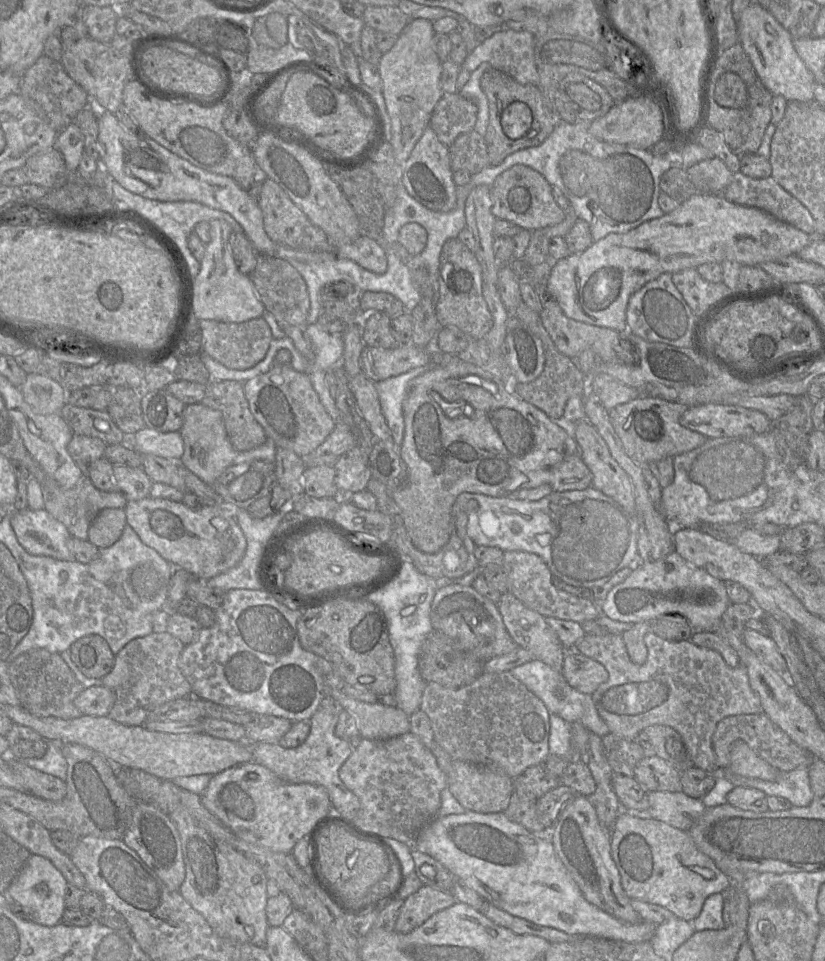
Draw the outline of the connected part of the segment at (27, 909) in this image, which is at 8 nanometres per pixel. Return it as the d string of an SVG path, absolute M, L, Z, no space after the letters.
M31 854L24 867L12 881L6 896L17 903L25 914L25 919L33 923L52 927L62 921L65 908L67 881L62 873L47 858Z

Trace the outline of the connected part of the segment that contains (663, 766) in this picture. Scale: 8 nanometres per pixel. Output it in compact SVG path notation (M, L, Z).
M655 755L644 757L635 767L633 777L649 791L682 791L681 773Z

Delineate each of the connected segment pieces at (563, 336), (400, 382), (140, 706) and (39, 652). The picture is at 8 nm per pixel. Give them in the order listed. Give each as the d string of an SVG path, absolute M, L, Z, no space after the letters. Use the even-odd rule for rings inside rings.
M552 298L543 304L539 316L557 350L566 357L574 359L585 350L592 350L598 355L603 363L622 363L617 358L615 352L616 346L622 338L621 333L609 328L590 325L568 318L557 301Z
M432 362L375 383L379 402L394 443L400 447L405 433L403 402L411 382L433 367Z
M151 633L127 643L116 655L112 671L102 678L104 686L115 695L108 717L129 726L142 726L159 706L192 695L191 686L181 673L178 661L185 648L170 633Z
M43 648L31 649L7 664L10 681L20 700L21 706L32 715L37 717L56 717L65 720L82 716L82 713L75 707L74 700L85 690L85 687L76 679L59 653L53 653Z

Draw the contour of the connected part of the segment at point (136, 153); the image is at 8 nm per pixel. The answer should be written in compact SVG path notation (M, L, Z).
M107 110L98 113L99 139L105 147L101 162L104 172L132 193L163 201L193 201L230 214L242 227L258 254L275 255L276 247L267 235L258 199L228 177L199 168L172 153L143 132L131 132Z

